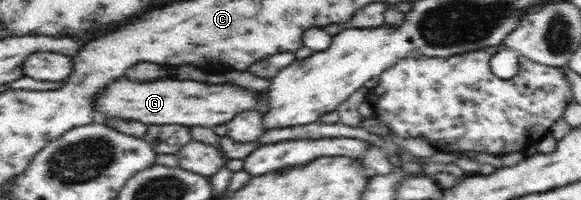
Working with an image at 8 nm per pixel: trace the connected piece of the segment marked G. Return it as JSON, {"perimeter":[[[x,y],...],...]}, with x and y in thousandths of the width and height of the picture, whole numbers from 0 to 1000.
{"perimeter":[[[293,370],[262,410],[227,410],[217,385],[200,400],[182,440],[169,490],[169,550],[176,570],[238,605],[251,625],[303,620],[313,630],[346,630],[365,640],[392,620],[413,560],[444,550],[458,510],[458,455],[437,455],[396,420],[344,420],[344,410],[313,410]]]}

